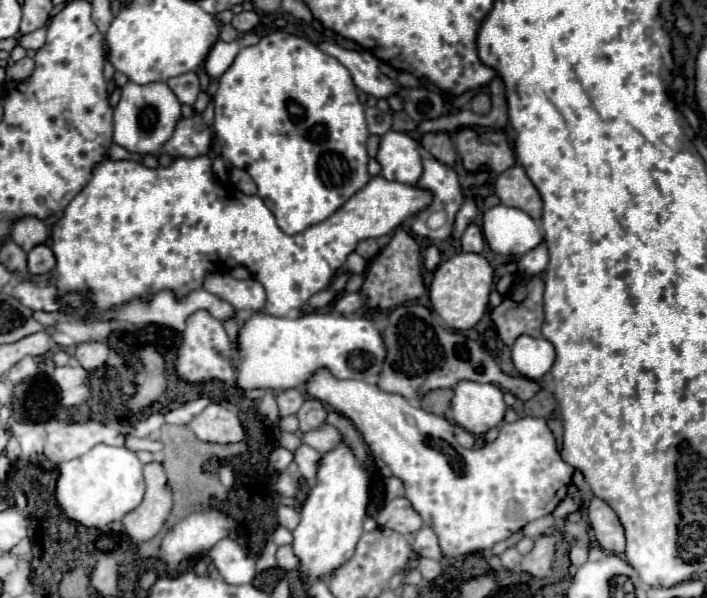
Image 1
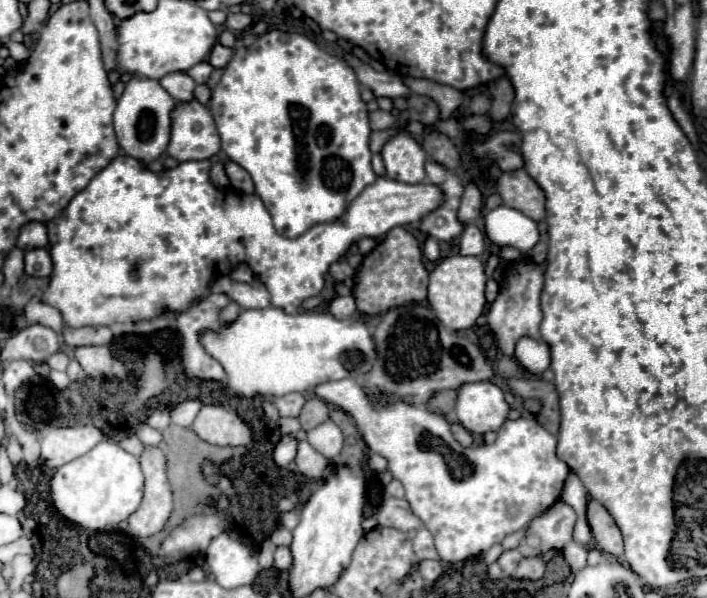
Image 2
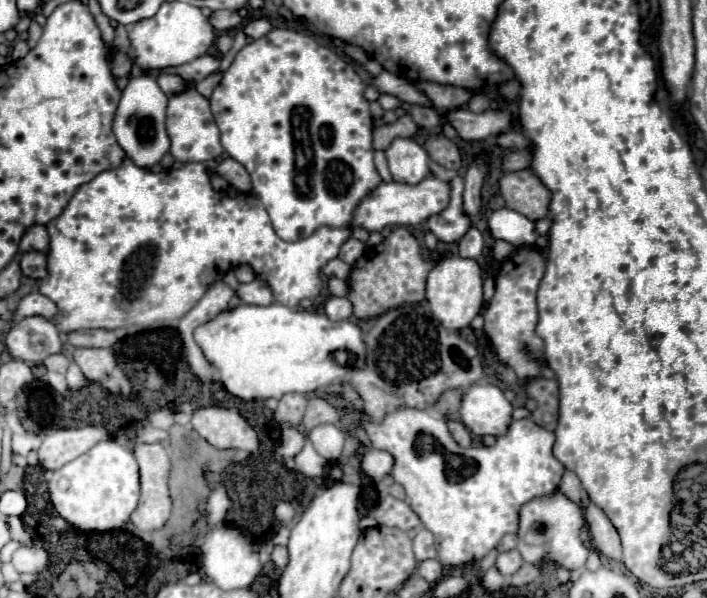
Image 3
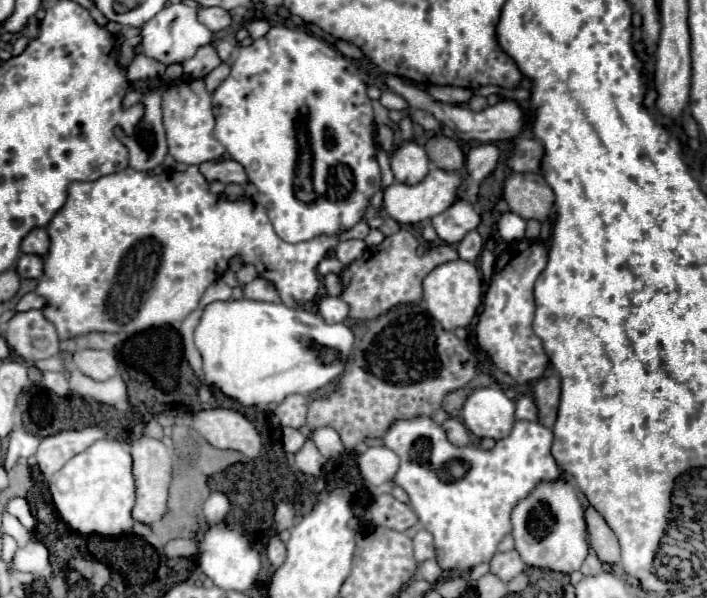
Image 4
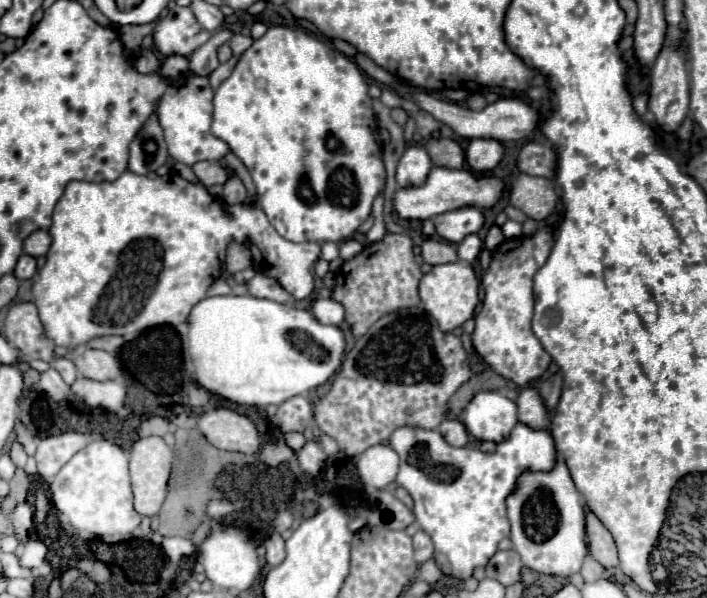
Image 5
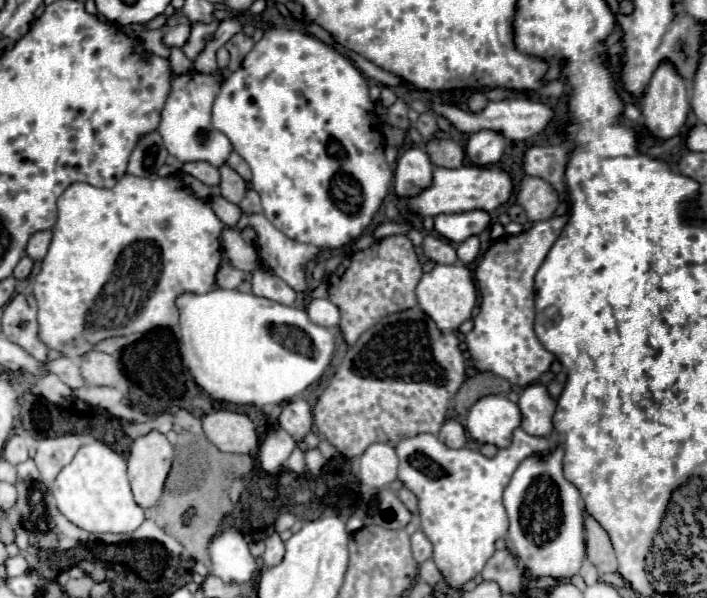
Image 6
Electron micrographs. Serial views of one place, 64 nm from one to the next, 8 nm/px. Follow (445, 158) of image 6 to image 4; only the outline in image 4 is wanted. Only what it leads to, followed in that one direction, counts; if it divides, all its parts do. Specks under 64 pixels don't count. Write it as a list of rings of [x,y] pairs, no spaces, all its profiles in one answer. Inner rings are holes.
[[[442,134],[432,136],[426,142],[426,152],[428,152],[428,158],[442,170],[458,172],[464,166],[464,154],[460,146],[452,138],[446,138]]]

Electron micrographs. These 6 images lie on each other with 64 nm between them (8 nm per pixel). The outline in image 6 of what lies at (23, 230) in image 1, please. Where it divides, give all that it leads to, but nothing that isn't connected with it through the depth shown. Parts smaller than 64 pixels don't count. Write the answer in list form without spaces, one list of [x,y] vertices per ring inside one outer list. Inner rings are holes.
[[[50,230],[32,234],[32,238],[28,240],[28,246],[26,246],[26,254],[28,254],[32,260],[42,260],[42,258],[46,256],[46,252],[48,252],[50,240],[52,240],[52,232],[50,232]]]

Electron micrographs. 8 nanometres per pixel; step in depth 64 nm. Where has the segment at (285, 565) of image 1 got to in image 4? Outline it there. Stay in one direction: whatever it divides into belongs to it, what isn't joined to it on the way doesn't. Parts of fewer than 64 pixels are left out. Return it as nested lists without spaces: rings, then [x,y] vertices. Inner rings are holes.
[[[272,538],[268,542],[268,560],[270,560],[270,564],[274,568],[284,564],[284,560],[286,560],[286,546],[284,546],[284,542],[280,538]]]

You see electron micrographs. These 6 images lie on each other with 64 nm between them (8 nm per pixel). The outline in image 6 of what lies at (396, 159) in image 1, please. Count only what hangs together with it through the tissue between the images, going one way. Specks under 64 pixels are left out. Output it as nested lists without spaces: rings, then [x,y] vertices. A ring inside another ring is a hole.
[[[408,148],[396,162],[394,172],[394,188],[396,194],[402,198],[420,194],[426,186],[432,184],[432,162],[428,160],[426,150],[422,148]]]

